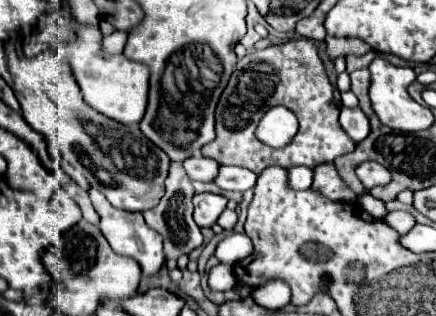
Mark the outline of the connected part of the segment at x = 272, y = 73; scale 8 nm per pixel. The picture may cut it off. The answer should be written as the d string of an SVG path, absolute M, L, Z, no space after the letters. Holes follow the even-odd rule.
M294 39L270 45L262 51L246 53L238 63L216 107L216 139L202 147L202 155L222 161L222 165L240 165L262 173L270 165L282 167L316 167L330 163L340 155L350 153L356 143L344 133L338 121L340 109L334 103L332 85L318 57L318 47L312 39ZM234 79L234 85L232 85ZM274 105L292 109L300 121L300 131L286 149L270 149L254 135L260 115ZM242 127L242 129L238 129Z

